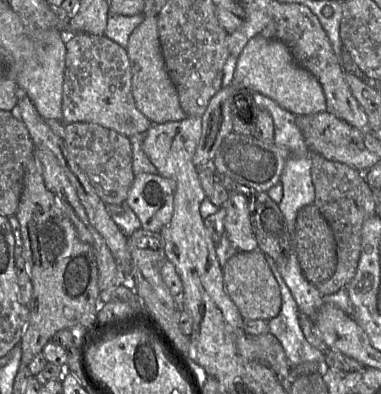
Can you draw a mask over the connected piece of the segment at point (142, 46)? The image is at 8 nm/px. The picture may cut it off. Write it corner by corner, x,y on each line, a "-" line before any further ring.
144,16
144,20
130,34
125,50
132,72
132,94
138,110
152,123
184,119
187,115
180,106
177,90
167,72
162,56
157,17

